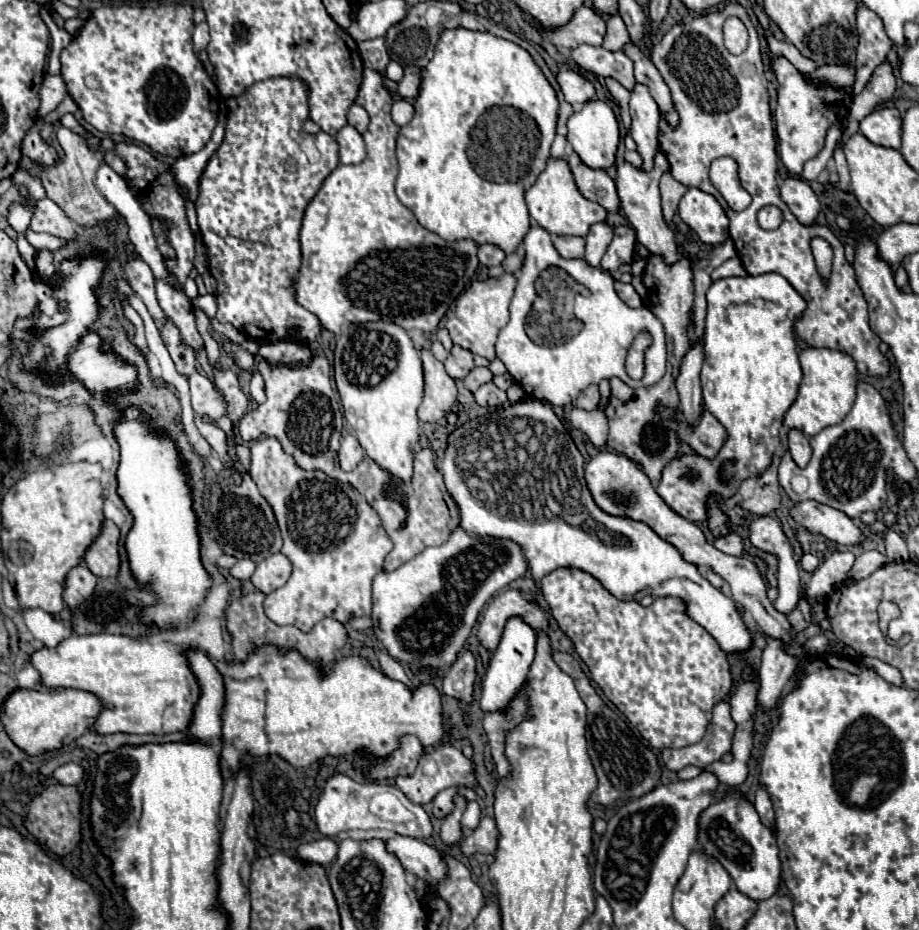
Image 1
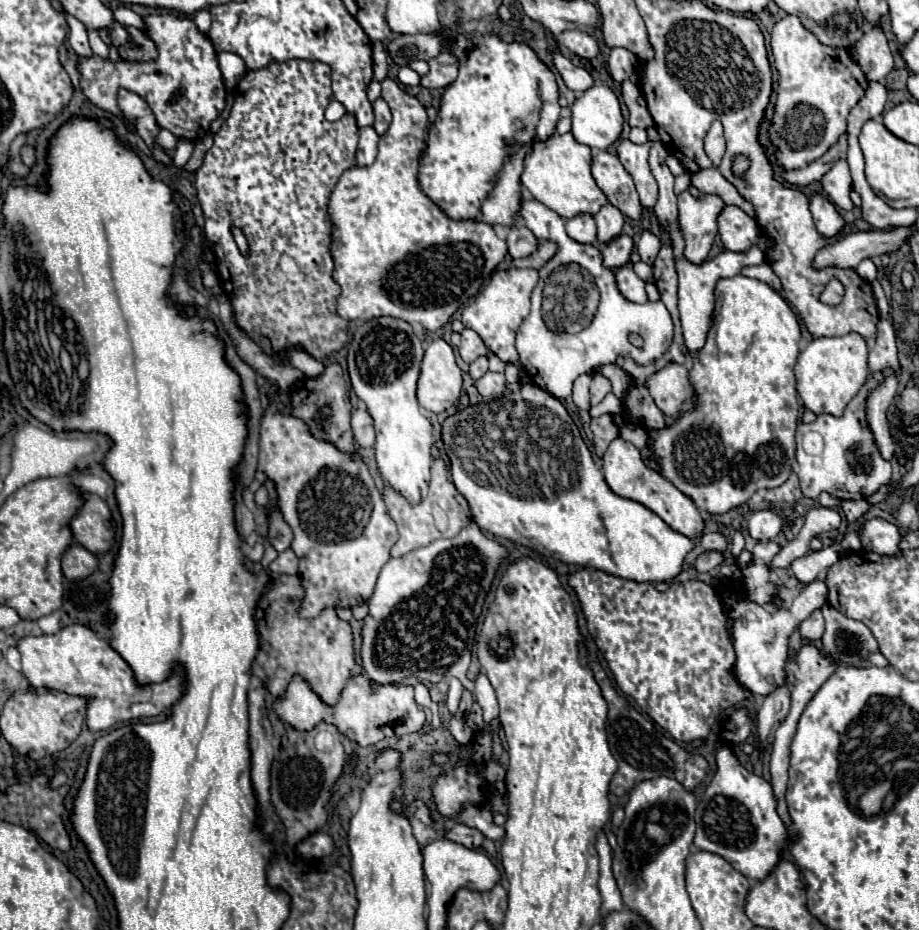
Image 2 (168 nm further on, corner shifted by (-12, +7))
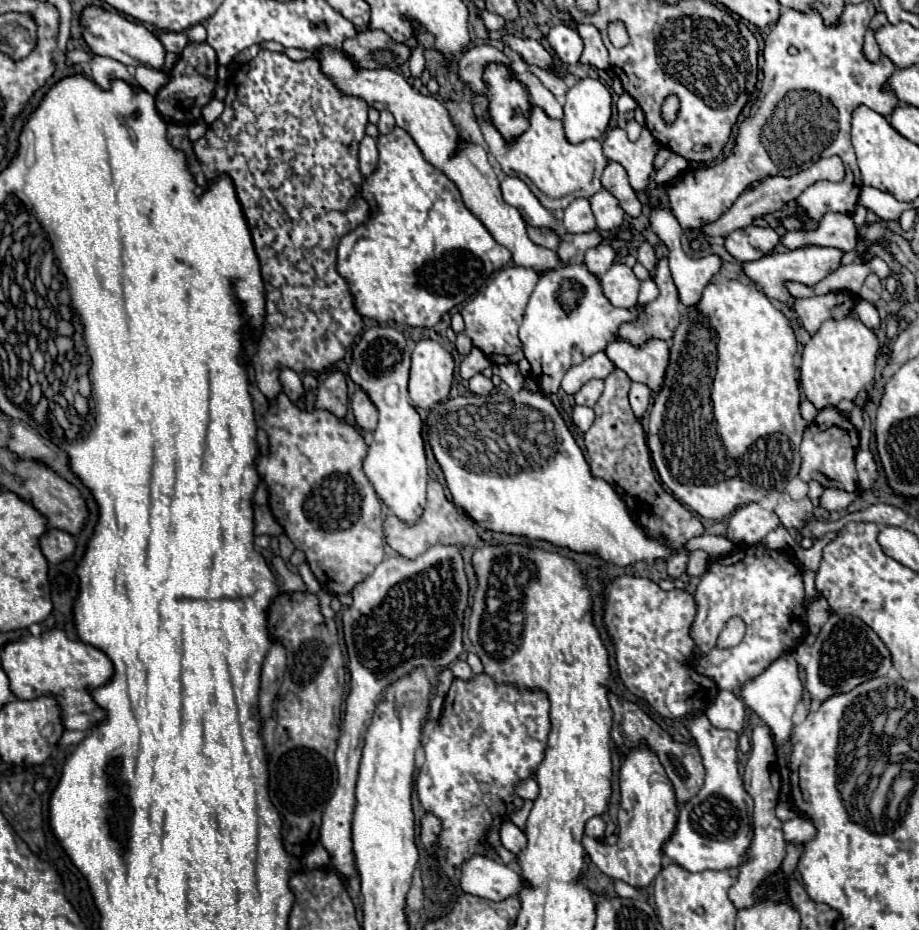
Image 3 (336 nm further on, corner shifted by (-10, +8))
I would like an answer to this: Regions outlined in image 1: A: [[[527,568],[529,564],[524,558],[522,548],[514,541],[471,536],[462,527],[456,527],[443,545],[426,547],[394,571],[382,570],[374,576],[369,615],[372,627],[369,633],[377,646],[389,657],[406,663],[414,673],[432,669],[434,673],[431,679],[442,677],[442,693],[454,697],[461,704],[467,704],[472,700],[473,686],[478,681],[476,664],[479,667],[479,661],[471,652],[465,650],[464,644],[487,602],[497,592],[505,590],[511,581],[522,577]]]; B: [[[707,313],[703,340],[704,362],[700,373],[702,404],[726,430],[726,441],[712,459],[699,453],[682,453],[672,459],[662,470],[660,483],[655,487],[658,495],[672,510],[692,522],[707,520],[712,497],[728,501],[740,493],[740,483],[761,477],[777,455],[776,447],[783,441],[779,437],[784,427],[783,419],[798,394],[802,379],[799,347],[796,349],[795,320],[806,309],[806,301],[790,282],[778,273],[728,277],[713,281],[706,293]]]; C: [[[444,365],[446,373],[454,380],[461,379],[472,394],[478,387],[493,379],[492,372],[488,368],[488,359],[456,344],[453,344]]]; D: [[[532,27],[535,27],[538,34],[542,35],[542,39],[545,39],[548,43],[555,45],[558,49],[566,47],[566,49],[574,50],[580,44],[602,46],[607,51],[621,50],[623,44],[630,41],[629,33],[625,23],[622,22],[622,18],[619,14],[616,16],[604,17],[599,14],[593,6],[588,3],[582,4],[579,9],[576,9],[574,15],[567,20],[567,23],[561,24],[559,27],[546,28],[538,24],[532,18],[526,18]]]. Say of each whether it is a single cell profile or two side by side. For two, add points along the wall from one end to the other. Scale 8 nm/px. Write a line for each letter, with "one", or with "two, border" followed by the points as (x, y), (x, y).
A: two, border (465, 651), (455, 659), (443, 678)
B: one
C: two, border (487, 367), (482, 365), (475, 366), (461, 380)
D: two, border (605, 17), (605, 32), (601, 45)

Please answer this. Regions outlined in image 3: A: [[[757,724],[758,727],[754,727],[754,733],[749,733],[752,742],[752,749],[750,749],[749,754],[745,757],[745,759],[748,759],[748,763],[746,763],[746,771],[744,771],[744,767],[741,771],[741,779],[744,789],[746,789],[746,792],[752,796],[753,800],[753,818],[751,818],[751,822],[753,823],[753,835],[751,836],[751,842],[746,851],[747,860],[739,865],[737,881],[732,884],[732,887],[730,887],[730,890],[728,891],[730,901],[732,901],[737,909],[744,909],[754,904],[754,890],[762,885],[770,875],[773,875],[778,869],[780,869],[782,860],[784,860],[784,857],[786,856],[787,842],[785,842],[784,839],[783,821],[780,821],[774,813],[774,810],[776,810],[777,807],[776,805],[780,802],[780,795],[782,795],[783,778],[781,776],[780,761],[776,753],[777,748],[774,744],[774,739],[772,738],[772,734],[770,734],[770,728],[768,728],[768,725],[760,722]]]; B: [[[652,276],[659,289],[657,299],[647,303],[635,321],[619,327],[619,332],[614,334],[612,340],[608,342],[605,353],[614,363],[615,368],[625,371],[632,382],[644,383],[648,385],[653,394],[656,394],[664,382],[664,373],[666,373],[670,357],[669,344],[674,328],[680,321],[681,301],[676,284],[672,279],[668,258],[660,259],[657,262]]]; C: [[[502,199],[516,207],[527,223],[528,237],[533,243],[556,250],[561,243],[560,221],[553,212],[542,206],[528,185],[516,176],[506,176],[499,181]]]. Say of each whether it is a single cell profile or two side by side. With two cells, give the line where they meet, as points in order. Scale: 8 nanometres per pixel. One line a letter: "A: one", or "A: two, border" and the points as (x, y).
A: one
B: two, border (617, 333), (633, 344), (639, 345), (649, 337), (662, 338), (669, 343)
C: two, border (527, 226), (543, 227), (558, 229)

